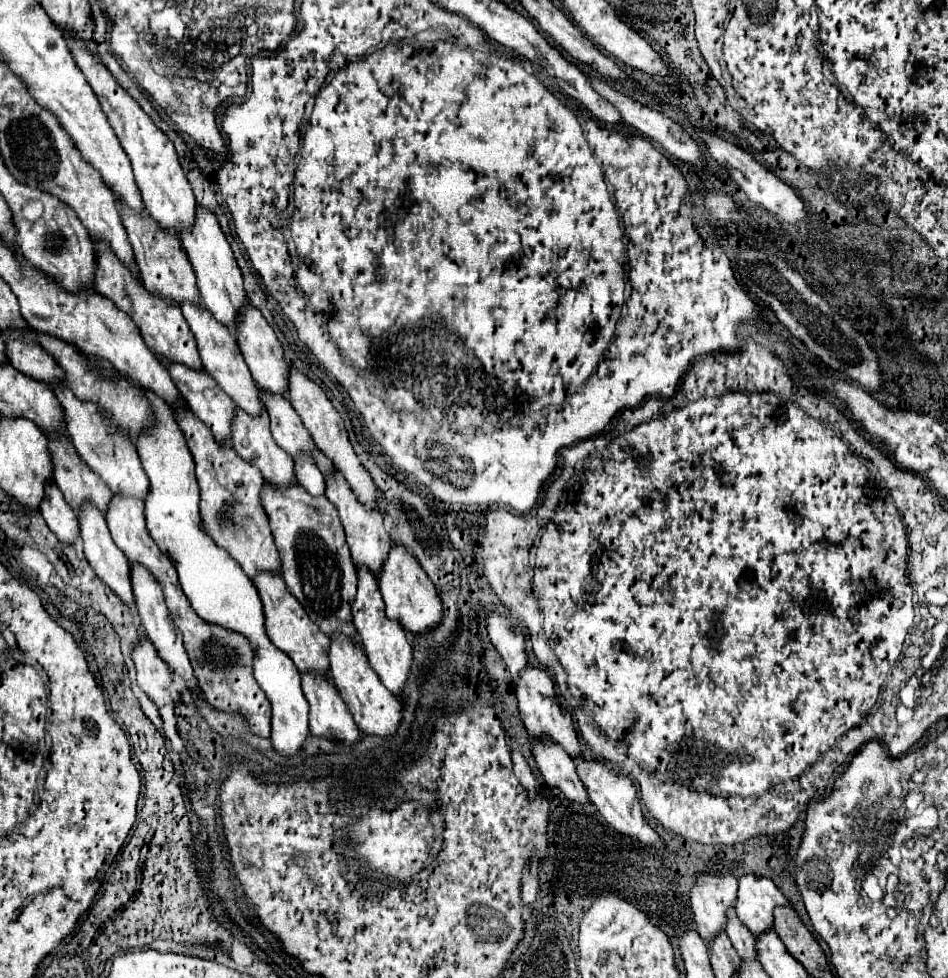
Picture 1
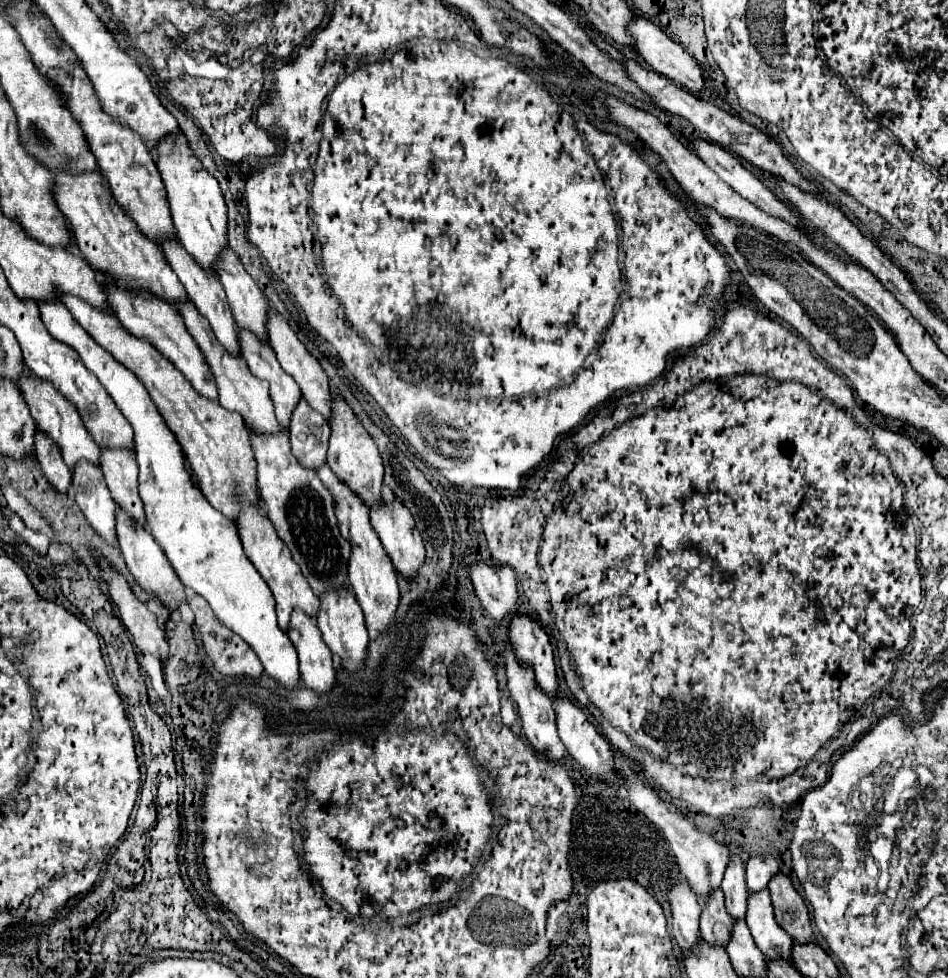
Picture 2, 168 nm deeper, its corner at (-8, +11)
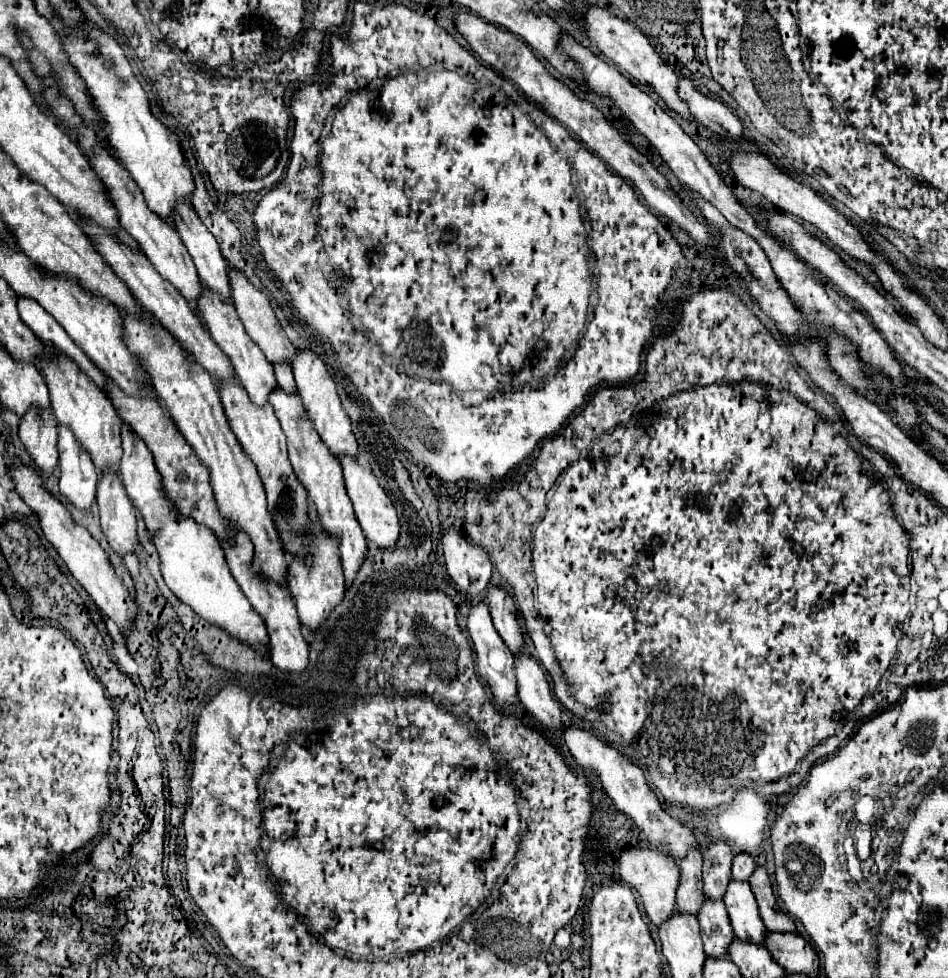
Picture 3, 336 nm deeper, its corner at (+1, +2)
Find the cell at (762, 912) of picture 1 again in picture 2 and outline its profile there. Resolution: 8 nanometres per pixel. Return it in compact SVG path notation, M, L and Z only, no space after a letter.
M751 857L747 861L747 887L749 891L761 891L769 879L779 871L779 863L773 857Z

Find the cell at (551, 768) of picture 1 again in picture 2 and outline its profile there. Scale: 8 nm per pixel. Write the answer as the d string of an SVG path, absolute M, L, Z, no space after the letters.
M511 643L505 645L503 649L503 657L505 657L505 673L507 673L507 693L509 697L517 703L517 713L521 717L523 723L523 733L527 737L527 741L531 743L533 749L541 749L549 759L553 761L561 761L563 757L567 757L567 749L561 743L559 735L557 735L557 725L555 725L555 713L553 713L553 705L551 705L551 697L545 695L545 691L541 691L533 679L533 671L529 671L529 667L521 667L521 663L517 663L517 655L511 647Z

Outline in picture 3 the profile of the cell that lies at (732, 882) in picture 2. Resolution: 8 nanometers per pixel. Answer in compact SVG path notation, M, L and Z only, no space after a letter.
M714 842L704 850L704 894L710 900L722 900L732 878L732 852L724 842Z

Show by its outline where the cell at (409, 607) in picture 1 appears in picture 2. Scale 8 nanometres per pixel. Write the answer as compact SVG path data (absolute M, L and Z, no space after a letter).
M381 499L381 507L369 507L369 517L371 517L371 525L377 531L389 559L393 561L393 567L401 573L401 577L409 577L413 575L425 561L425 547L421 541L421 535L415 527L415 519L411 515L411 511L401 503L401 499L393 499L391 503L387 503L385 499Z

